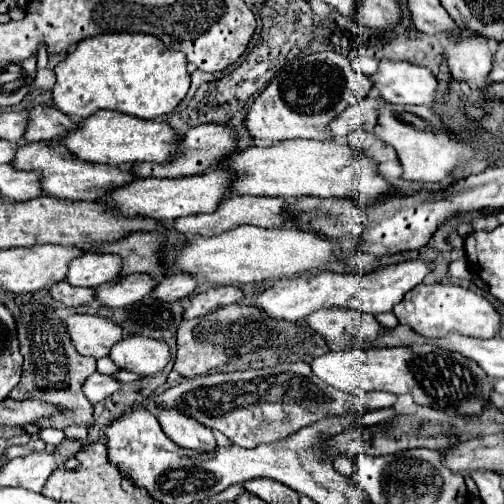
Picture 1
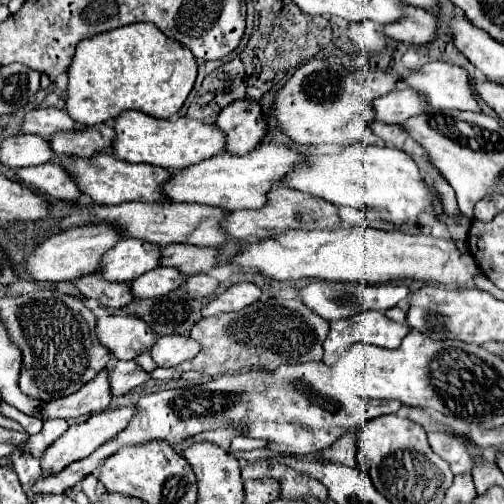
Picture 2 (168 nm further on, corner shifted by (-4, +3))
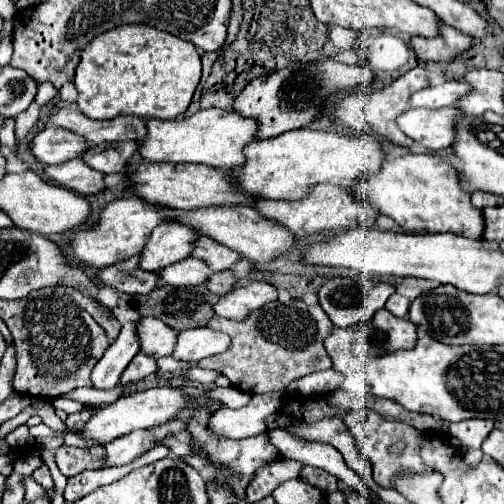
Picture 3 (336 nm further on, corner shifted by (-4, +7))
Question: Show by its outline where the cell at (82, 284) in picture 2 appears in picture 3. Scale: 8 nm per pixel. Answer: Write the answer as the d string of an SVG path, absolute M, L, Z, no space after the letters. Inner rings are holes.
M138 257L114 263L106 269L100 271L98 279L102 285L110 285L118 291L130 293L130 295L146 295L152 289L158 287L158 277L156 273L148 273L144 269L140 269L140 265L136 265L136 261L140 261Z

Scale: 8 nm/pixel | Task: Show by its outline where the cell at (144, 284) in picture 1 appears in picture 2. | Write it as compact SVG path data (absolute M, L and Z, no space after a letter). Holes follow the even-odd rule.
M156 267L152 271L142 273L138 279L130 281L130 293L134 295L134 299L162 297L178 289L182 283L184 283L184 277L176 269Z

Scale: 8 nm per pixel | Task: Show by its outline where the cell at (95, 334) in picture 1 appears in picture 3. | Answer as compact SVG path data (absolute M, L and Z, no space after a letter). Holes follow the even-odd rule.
M142 317L138 321L138 337L140 337L142 351L158 359L158 357L172 355L172 351L176 347L178 331L160 323L160 319Z

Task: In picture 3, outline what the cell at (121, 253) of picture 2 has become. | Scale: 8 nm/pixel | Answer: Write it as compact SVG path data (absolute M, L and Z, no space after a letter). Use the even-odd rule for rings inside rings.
M174 221L158 225L152 231L144 251L140 253L140 267L144 271L160 271L176 261L188 259L198 237L200 233L184 223Z

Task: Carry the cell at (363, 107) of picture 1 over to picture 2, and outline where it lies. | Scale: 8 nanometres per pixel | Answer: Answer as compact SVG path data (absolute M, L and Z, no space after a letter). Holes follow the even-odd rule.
M400 87L378 97L378 101L374 103L374 119L382 123L400 123L408 117L424 113L426 107L426 101L418 93L408 87Z

